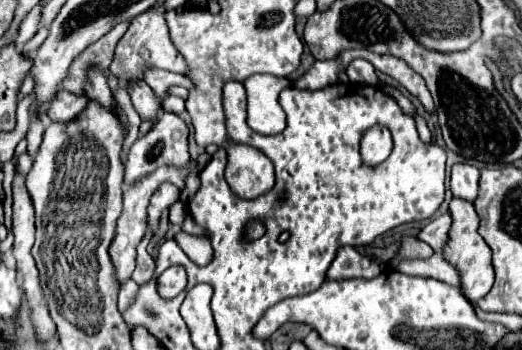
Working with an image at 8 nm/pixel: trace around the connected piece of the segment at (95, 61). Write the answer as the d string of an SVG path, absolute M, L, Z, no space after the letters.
M127 22L117 24L111 32L107 32L101 40L97 40L95 44L91 44L87 50L83 50L83 54L79 54L71 66L69 66L69 74L63 80L63 88L65 90L73 90L75 94L83 94L81 88L81 74L89 68L89 66L97 66L99 70L107 68L113 62L113 54L115 54L115 46L121 40L121 36L125 34L125 30L129 28Z

